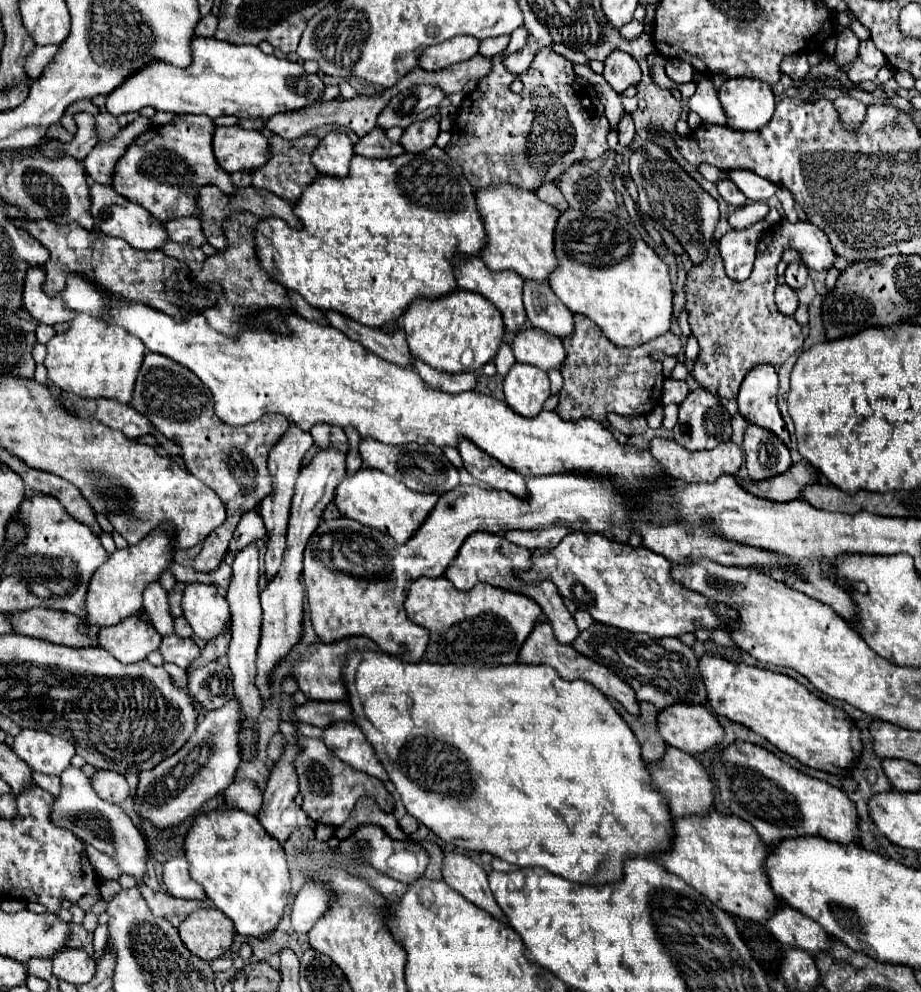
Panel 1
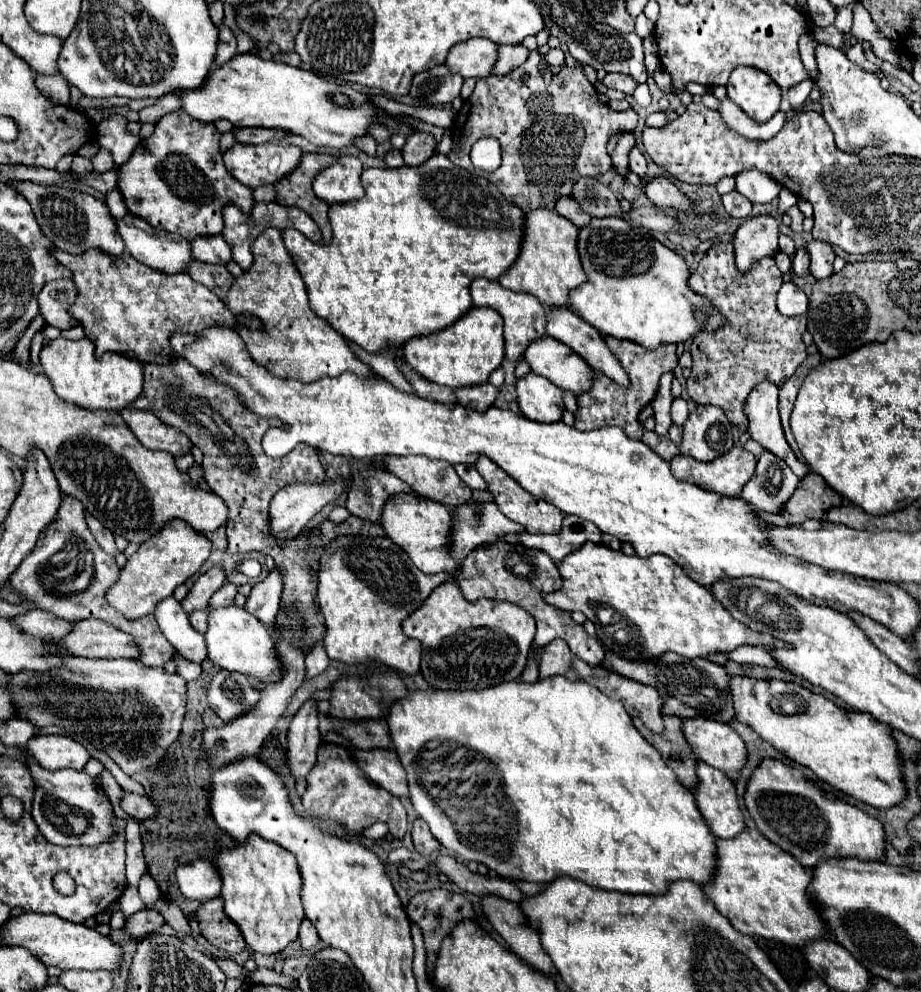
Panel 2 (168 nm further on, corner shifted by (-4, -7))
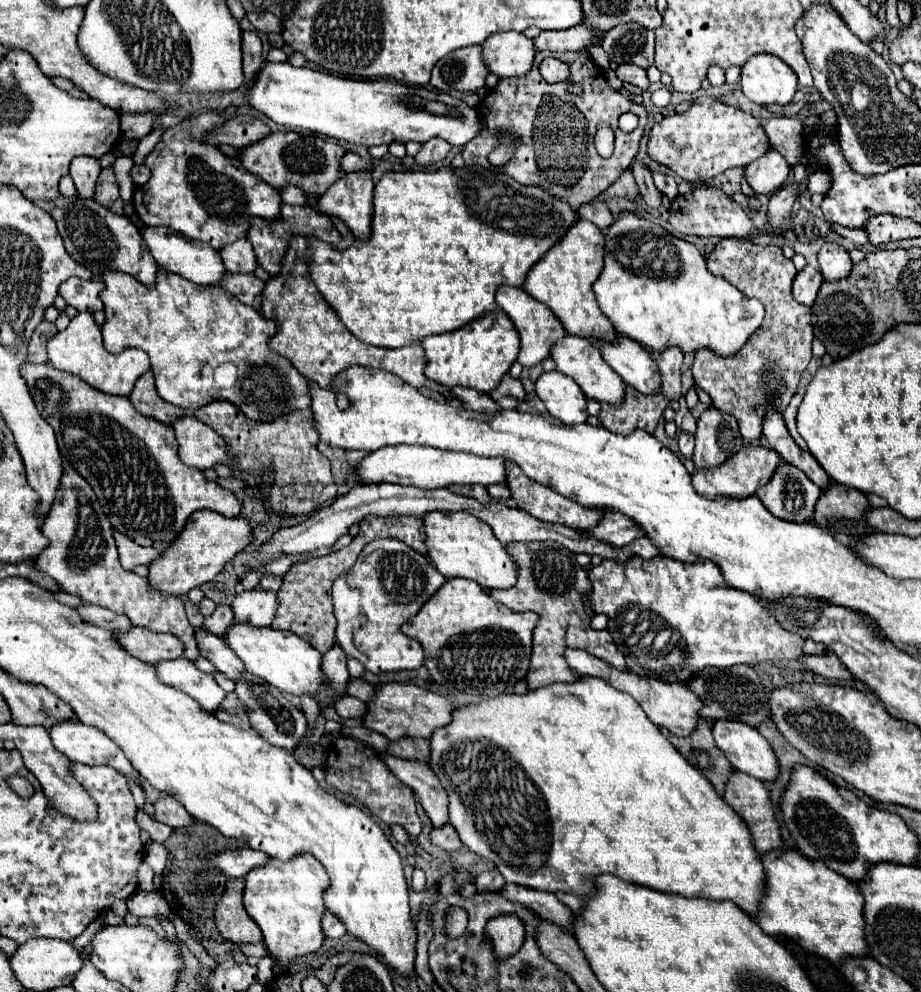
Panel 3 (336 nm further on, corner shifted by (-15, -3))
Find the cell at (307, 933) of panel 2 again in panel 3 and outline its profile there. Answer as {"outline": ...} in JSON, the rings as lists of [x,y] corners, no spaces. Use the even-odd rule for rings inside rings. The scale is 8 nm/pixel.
{"outline":[[[326,912],[322,918],[322,926],[328,938],[342,938],[346,934],[344,930],[344,922],[340,922],[338,918],[334,918],[334,914]]]}

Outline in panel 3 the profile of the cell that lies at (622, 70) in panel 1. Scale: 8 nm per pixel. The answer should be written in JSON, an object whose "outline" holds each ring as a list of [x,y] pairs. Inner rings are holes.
{"outline":[[[620,64],[616,68],[616,76],[622,80],[622,82],[628,82],[632,86],[638,86],[640,90],[646,90],[648,88],[648,78],[646,78],[646,70],[638,68],[638,66],[632,66],[632,64]]]}

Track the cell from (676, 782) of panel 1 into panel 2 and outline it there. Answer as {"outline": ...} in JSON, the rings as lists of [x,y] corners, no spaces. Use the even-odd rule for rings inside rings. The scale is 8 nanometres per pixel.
{"outline":[[[697,762],[697,786],[691,788],[699,812],[717,838],[733,838],[743,828],[743,816],[737,804],[733,782],[713,766]]]}

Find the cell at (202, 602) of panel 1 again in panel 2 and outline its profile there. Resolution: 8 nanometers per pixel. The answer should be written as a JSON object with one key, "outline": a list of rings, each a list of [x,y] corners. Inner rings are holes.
{"outline":[[[235,604],[209,608],[209,628],[205,632],[205,642],[207,656],[213,664],[225,670],[255,676],[257,680],[277,680],[281,666],[275,656],[275,644],[269,634],[269,628],[265,628],[265,624],[253,618],[245,608],[237,608]]]}

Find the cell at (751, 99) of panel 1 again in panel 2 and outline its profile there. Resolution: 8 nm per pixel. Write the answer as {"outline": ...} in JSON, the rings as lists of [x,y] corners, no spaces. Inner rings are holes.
{"outline":[[[739,66],[727,82],[727,96],[755,122],[769,120],[781,102],[781,88],[761,70]]]}

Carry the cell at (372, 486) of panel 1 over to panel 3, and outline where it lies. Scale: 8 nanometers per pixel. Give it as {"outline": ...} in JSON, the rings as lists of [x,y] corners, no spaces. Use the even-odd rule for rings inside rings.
{"outline":[[[430,512],[424,514],[426,546],[434,568],[446,578],[468,578],[478,582],[484,590],[510,588],[516,584],[518,566],[508,554],[508,548],[494,538],[492,528],[468,512]]]}

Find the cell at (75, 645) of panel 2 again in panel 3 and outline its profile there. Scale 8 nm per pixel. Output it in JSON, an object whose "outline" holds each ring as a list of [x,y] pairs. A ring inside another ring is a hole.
{"outline":[[[134,626],[130,632],[116,632],[116,638],[126,652],[148,664],[176,660],[184,652],[184,644],[174,634],[158,634],[148,628]]]}

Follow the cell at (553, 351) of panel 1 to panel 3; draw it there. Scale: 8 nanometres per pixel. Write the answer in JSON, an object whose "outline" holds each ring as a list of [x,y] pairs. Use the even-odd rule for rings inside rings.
{"outline":[[[566,336],[554,344],[552,360],[556,362],[556,370],[570,376],[584,390],[584,394],[588,398],[592,398],[600,404],[614,404],[614,406],[620,406],[620,402],[624,402],[624,390],[626,390],[624,380],[608,366],[608,362],[602,358],[602,354],[596,350],[596,346],[592,342],[588,342],[584,338]]]}

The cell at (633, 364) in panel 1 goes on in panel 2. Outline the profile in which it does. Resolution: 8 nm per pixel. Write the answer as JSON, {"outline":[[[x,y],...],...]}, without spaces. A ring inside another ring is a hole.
{"outline":[[[605,336],[609,350],[615,354],[615,358],[621,362],[625,374],[629,376],[629,386],[621,386],[613,382],[609,376],[605,376],[601,370],[591,368],[593,378],[591,378],[591,388],[581,392],[577,396],[577,412],[575,412],[575,428],[577,430],[593,430],[601,426],[617,426],[621,428],[629,438],[641,440],[643,436],[643,426],[639,424],[639,412],[645,408],[645,404],[651,404],[657,388],[659,388],[659,378],[661,374],[673,370],[677,366],[677,346],[675,344],[665,344],[657,346],[653,350],[645,350],[645,346],[637,346],[635,342],[629,340],[619,340],[613,336]]]}

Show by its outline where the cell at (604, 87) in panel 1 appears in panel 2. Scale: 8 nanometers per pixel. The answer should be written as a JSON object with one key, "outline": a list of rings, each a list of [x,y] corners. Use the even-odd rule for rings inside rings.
{"outline":[[[617,134],[613,138],[609,138],[609,154],[613,158],[613,166],[623,174],[627,176],[629,172],[629,164],[627,164],[627,154],[629,150],[635,146],[635,136],[633,134]]]}

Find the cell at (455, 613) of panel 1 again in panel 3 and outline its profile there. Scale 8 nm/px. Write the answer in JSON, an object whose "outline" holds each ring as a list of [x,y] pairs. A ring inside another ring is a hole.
{"outline":[[[452,578],[400,630],[422,644],[426,652],[424,666],[434,682],[452,690],[492,698],[510,692],[526,676],[536,622],[538,616],[534,612],[514,612],[494,602],[476,582]]]}

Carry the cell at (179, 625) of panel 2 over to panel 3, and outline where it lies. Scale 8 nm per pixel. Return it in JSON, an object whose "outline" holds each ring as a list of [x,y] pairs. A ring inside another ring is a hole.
{"outline":[[[200,628],[200,630],[196,630],[196,642],[198,642],[200,654],[204,658],[208,658],[230,680],[238,680],[240,674],[246,672],[244,662],[240,662],[240,658],[228,648],[228,644],[222,638]]]}

